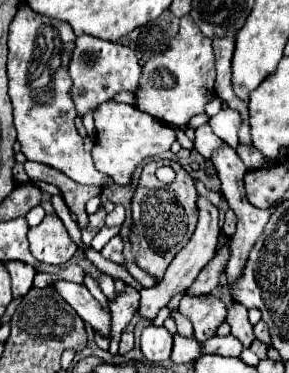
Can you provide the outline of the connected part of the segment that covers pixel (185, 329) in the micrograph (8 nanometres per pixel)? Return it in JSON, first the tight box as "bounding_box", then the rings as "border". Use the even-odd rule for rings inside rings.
{"bounding_box":[171,311,193,337],"border":[[[171,311],[171,317],[173,317],[175,325],[177,325],[177,331],[179,331],[179,335],[183,335],[183,337],[189,337],[189,335],[193,335],[193,325],[191,325],[191,321],[189,321],[185,315],[181,315],[179,311]]]}

